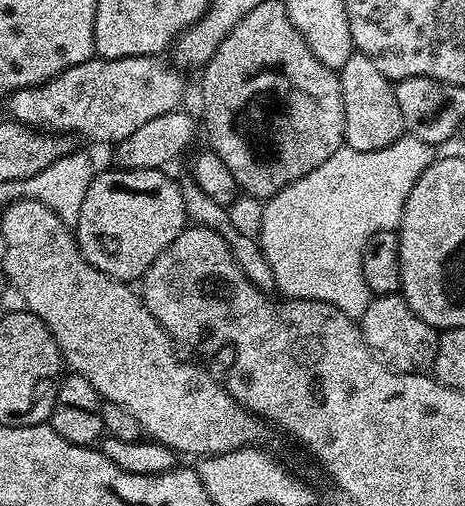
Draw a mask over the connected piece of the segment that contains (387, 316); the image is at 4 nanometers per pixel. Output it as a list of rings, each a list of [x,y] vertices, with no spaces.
[[[377,295],[359,319],[361,338],[369,348],[399,373],[425,373],[432,370],[437,350],[438,330],[434,329],[400,295]]]

